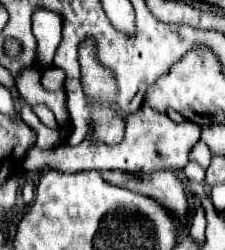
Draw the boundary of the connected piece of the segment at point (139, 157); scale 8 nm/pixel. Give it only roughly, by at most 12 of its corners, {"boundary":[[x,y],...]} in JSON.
{"boundary":[[142,106],[116,146],[32,148],[24,170],[182,170],[198,126]]}

